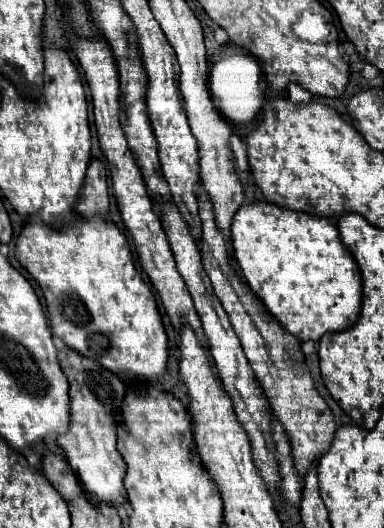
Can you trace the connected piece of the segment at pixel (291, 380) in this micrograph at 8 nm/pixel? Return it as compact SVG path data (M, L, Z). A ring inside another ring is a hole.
M199 184L197 190L197 202L199 202L199 218L201 218L201 262L203 268L213 284L213 290L223 304L225 312L229 314L229 320L241 340L241 346L245 350L245 356L263 386L263 392L277 416L281 420L283 428L287 430L289 442L291 442L291 454L295 460L295 468L299 470L301 478L307 472L309 464L317 460L327 446L333 440L335 434L335 420L333 414L323 400L323 396L317 392L315 382L309 374L309 368L305 364L301 344L295 336L289 336L289 332L265 310L263 302L249 290L247 282L243 282L237 274L237 270L231 264L227 242L223 238L223 232L215 224L213 204L205 192L205 186Z

